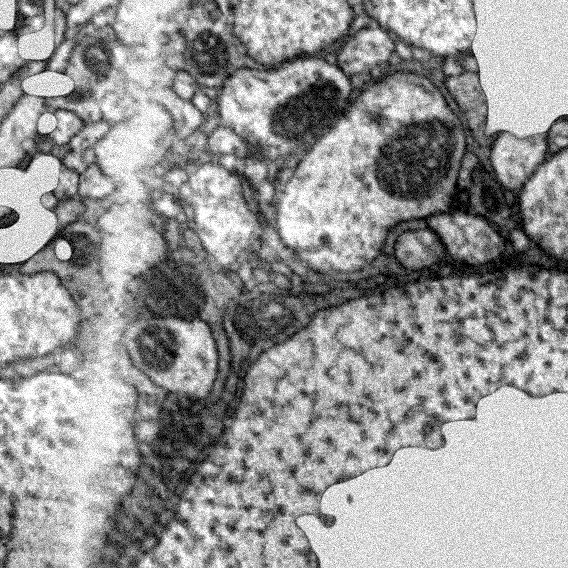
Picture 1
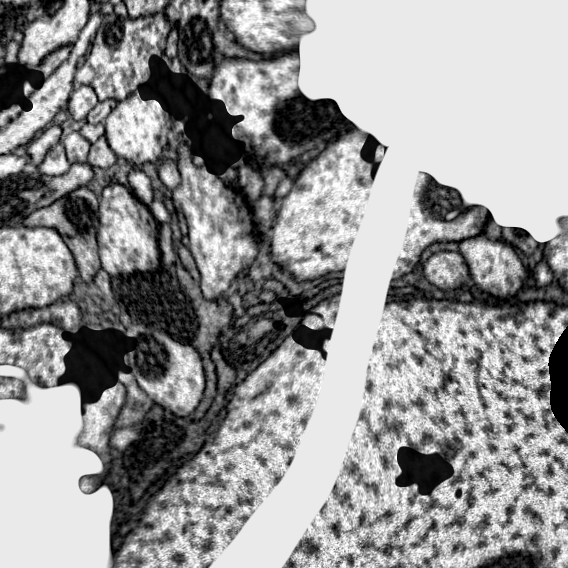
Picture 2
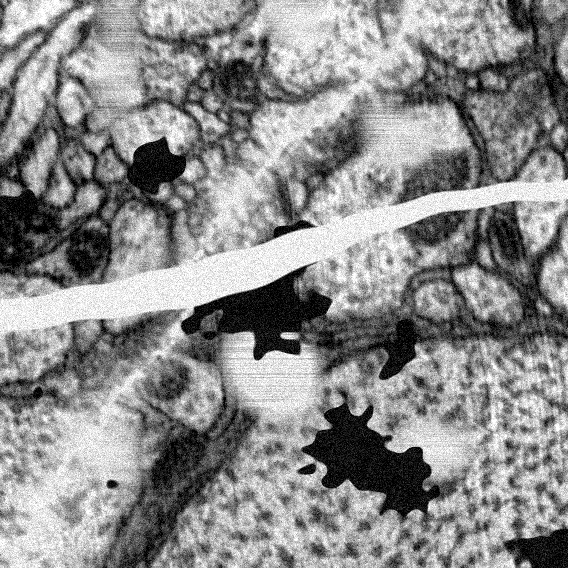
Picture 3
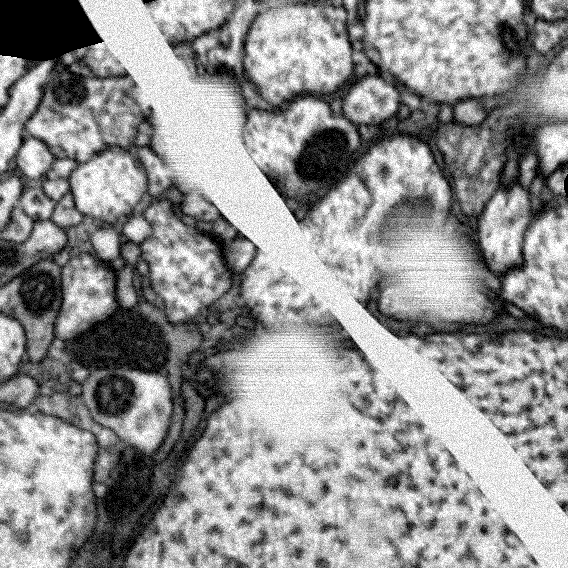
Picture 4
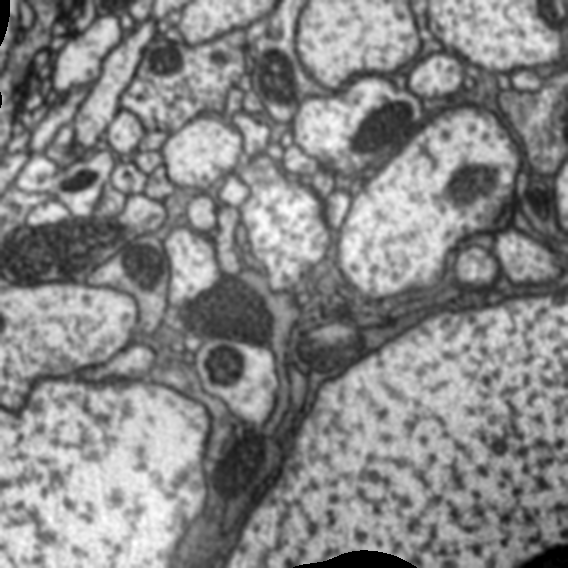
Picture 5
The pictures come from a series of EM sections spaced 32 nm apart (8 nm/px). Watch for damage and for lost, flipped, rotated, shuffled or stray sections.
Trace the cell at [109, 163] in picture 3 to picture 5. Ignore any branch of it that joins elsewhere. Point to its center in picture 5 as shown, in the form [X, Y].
[158, 188]

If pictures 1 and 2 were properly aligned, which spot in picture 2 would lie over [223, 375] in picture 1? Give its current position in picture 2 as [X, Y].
[210, 395]

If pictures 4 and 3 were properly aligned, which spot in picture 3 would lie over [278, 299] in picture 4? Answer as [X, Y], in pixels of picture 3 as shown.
[332, 286]

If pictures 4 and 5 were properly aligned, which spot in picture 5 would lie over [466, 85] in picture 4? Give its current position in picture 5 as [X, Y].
[519, 58]

